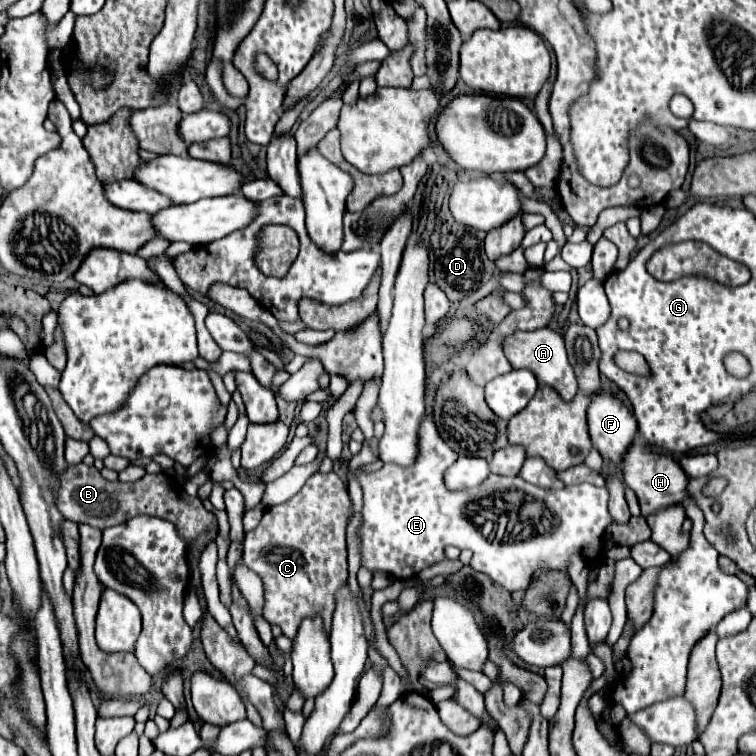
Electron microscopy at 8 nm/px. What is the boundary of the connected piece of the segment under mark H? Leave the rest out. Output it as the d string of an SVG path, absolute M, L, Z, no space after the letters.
M631 443L627 453L623 455L623 481L629 489L635 491L639 505L641 505L641 513L649 515L655 513L663 507L681 503L685 499L685 487L687 487L687 475L681 469L679 463L675 463L675 459L671 455L663 455L663 453L655 453L649 447L645 447L643 443Z

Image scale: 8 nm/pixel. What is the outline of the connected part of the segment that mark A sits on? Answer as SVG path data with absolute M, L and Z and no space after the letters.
M541 327L535 331L515 331L503 339L503 353L509 359L513 369L529 369L541 385L553 387L561 395L563 401L571 401L577 395L579 391L577 379L575 379L571 363L567 361L565 343L563 343L561 333L549 327Z

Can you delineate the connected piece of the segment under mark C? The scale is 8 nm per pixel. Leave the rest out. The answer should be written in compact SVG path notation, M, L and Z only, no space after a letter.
M315 473L299 489L297 495L281 505L267 507L261 523L251 533L245 533L243 561L255 571L265 585L265 607L263 617L269 623L281 627L285 637L295 637L305 617L321 617L323 631L331 633L331 617L335 611L335 591L347 581L347 549L345 549L345 527L351 515L351 497L343 481L335 473Z

